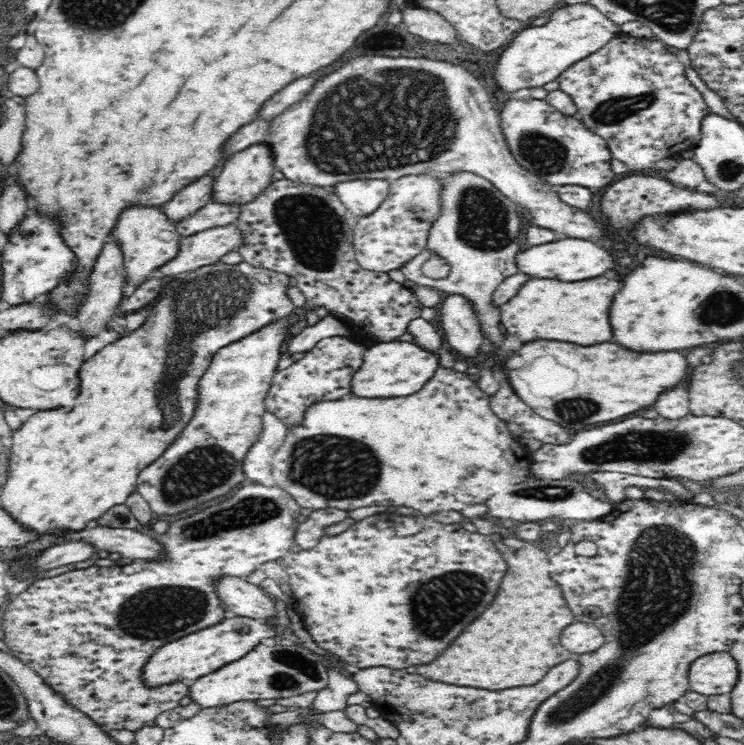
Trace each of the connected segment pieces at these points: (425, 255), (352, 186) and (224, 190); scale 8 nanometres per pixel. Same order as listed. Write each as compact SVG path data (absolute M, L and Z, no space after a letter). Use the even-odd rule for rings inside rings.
M458 171L453 173L441 174L438 176L439 184L439 211L433 218L428 232L427 243L422 252L405 262L399 269L403 272L406 279L413 280L419 286L430 287L444 292L464 295L474 303L474 309L478 313L478 320L481 320L481 327L485 330L491 341L495 344L502 344L502 334L500 333L500 313L498 306L492 306L490 299L497 286L512 274L516 274L515 258L520 246L520 213L517 204L505 197L488 179L468 171ZM438 254L446 260L450 266L450 272L444 280L434 280L426 278L422 272L422 264L432 256Z
M382 178L354 179L333 184L334 194L349 212L364 217L374 212L386 198L389 181Z
M260 141L234 153L220 165L214 180L212 198L224 203L242 204L251 201L272 182L274 172L274 155L266 141Z

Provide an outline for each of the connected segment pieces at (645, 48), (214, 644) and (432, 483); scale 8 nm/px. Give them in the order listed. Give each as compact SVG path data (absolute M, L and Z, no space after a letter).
M615 36L610 42L601 46L600 49L589 54L588 57L575 62L558 78L560 81L559 88L566 91L566 94L572 97L576 105L576 116L578 116L594 134L605 138L605 142L608 143L608 148L612 153L612 158L616 158L616 160L627 164L629 170L654 168L654 166L657 166L659 160L678 157L678 154L680 154L682 150L693 149L698 144L698 139L700 138L701 120L710 112L706 102L702 99L702 95L700 95L700 93L696 91L696 88L687 80L686 74L684 73L684 65L680 63L676 59L675 54L670 53L664 45L660 40L652 41L652 39L646 37Z
M229 615L222 622L211 625L210 628L198 630L184 638L167 642L154 654L150 655L142 667L141 679L148 688L160 688L174 682L192 683L206 674L213 673L221 666L238 660L260 641L272 638L274 623L266 623L253 618Z
M438 366L434 378L422 386L416 394L402 396L402 398L358 398L348 396L346 398L317 402L312 404L303 419L301 426L294 426L287 430L287 436L282 447L272 458L272 482L281 490L288 492L302 508L310 508L315 511L318 509L340 509L344 511L354 510L360 506L408 506L414 510L420 510L424 514L436 514L436 512L460 512L468 506L484 504L486 500L496 494L504 484L520 484L528 480L531 472L531 462L533 452L528 450L518 438L513 436L507 428L507 422L501 420L490 406L490 395L484 393L474 380L470 380L467 374L456 371L454 367L444 368Z

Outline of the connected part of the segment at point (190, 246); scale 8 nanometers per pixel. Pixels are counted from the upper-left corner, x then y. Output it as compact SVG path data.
M235 224L218 226L188 237L182 236L176 256L159 266L156 275L171 277L212 265L224 254L244 245L241 236Z

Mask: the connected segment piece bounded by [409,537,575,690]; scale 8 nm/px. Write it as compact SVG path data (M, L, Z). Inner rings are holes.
M497 537L497 545L508 570L496 598L434 662L409 671L436 682L500 690L540 682L552 666L574 656L560 646L560 636L556 636L575 621L575 616L560 585L546 570L550 564L547 548L518 537Z

